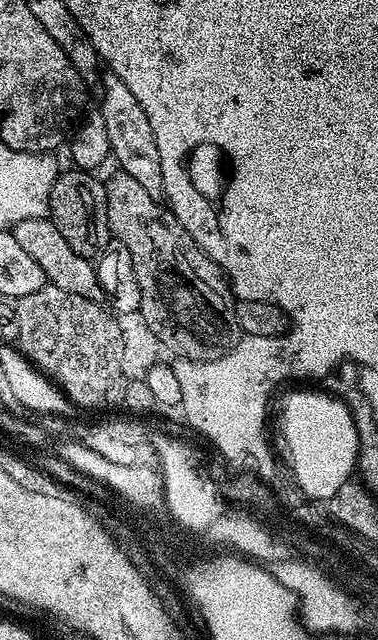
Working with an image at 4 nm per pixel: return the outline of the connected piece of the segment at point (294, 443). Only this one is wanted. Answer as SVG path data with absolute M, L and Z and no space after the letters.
M298 393L287 395L282 404L286 407L285 433L296 462L290 470L293 482L305 498L328 501L346 481L351 480L356 469L360 444L354 421L347 418L343 406L328 401L327 396Z

